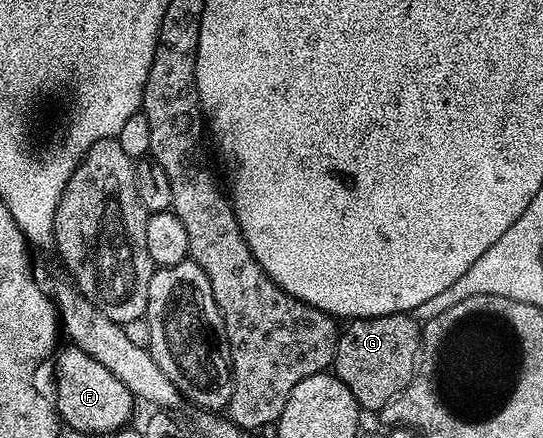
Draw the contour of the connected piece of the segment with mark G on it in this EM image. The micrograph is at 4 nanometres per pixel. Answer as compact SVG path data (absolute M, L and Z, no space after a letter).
M410 314L382 315L372 319L353 319L346 324L347 328L339 331L339 339L335 343L335 361L333 373L353 393L364 412L379 413L382 407L395 397L410 383L415 366L419 359L421 327Z

